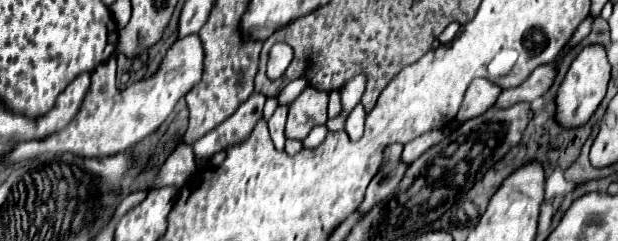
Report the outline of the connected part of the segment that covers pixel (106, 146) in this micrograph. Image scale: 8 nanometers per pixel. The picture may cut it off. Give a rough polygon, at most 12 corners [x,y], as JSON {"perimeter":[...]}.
{"perimeter":[[199,34],[123,90],[112,55],[45,152],[125,152],[203,78]]}

